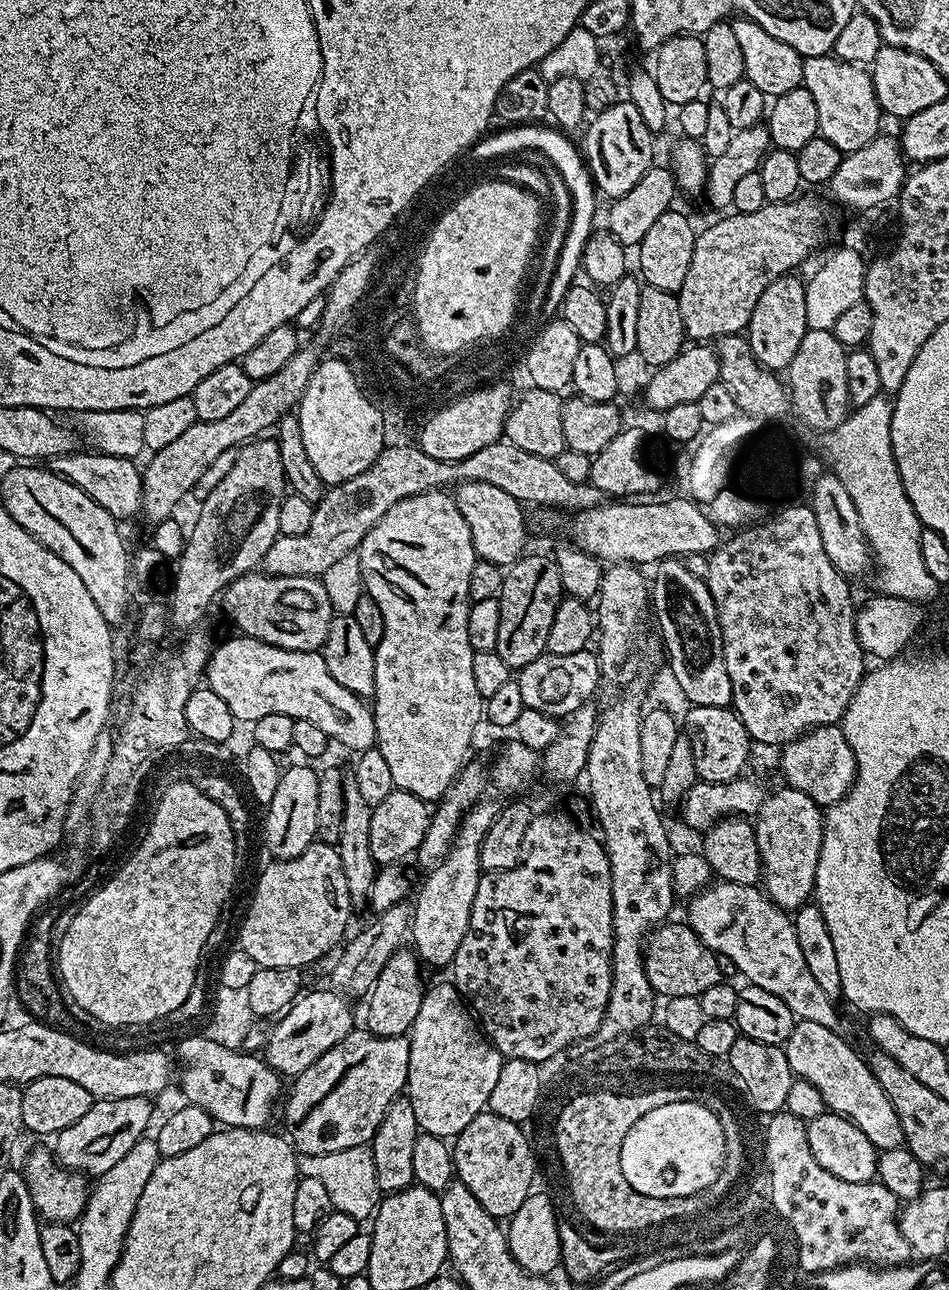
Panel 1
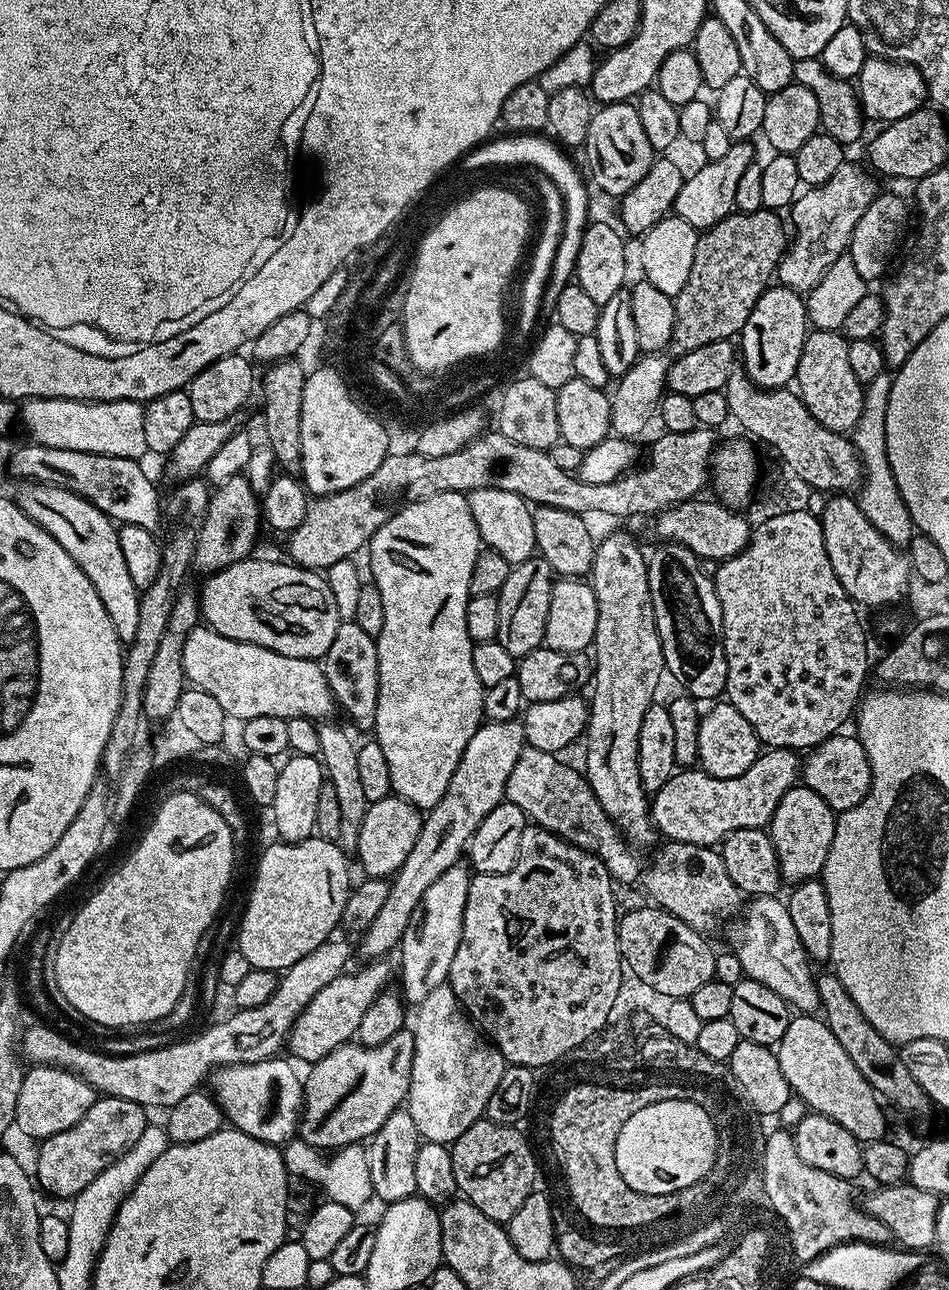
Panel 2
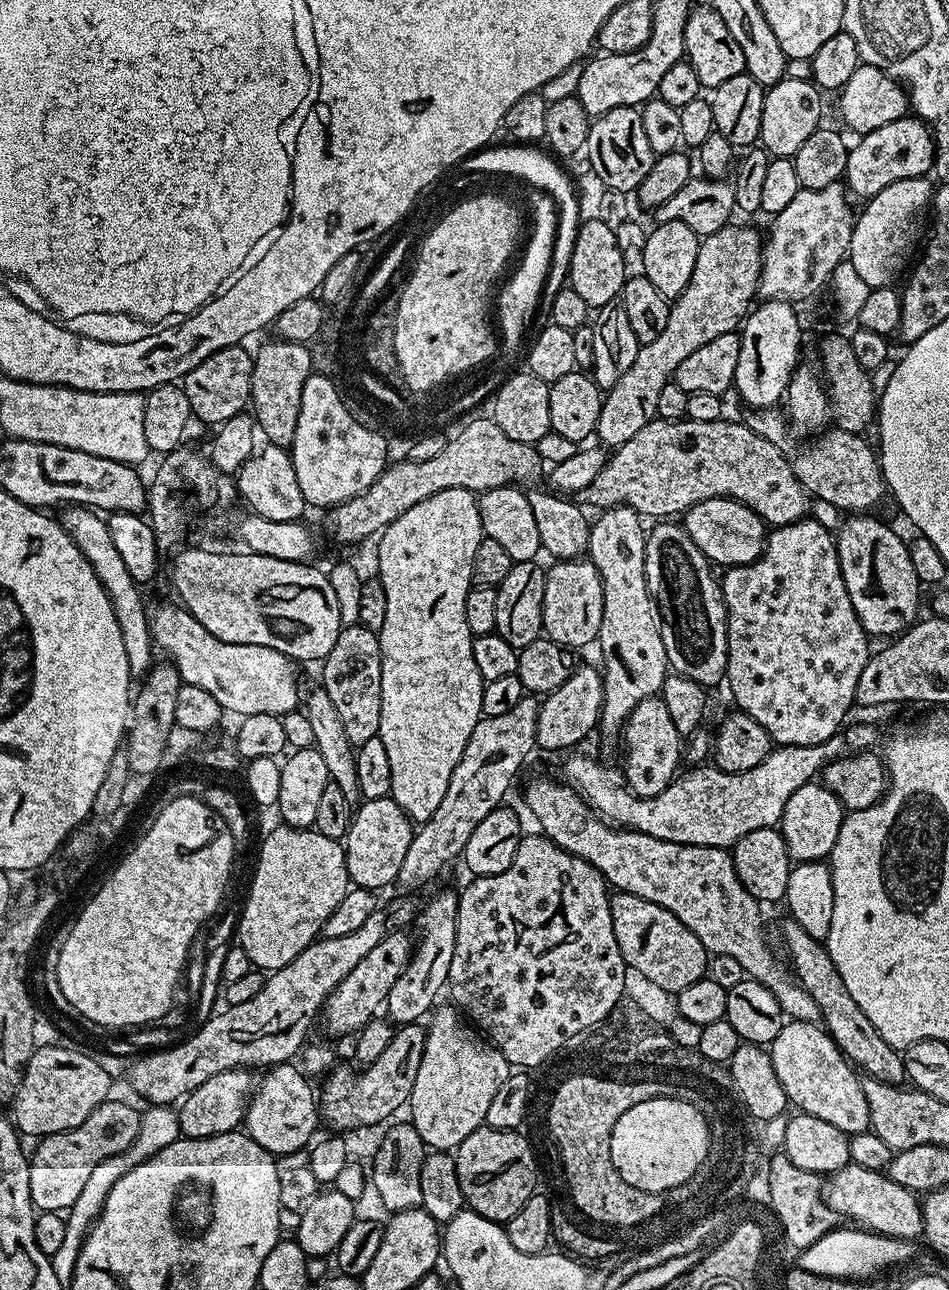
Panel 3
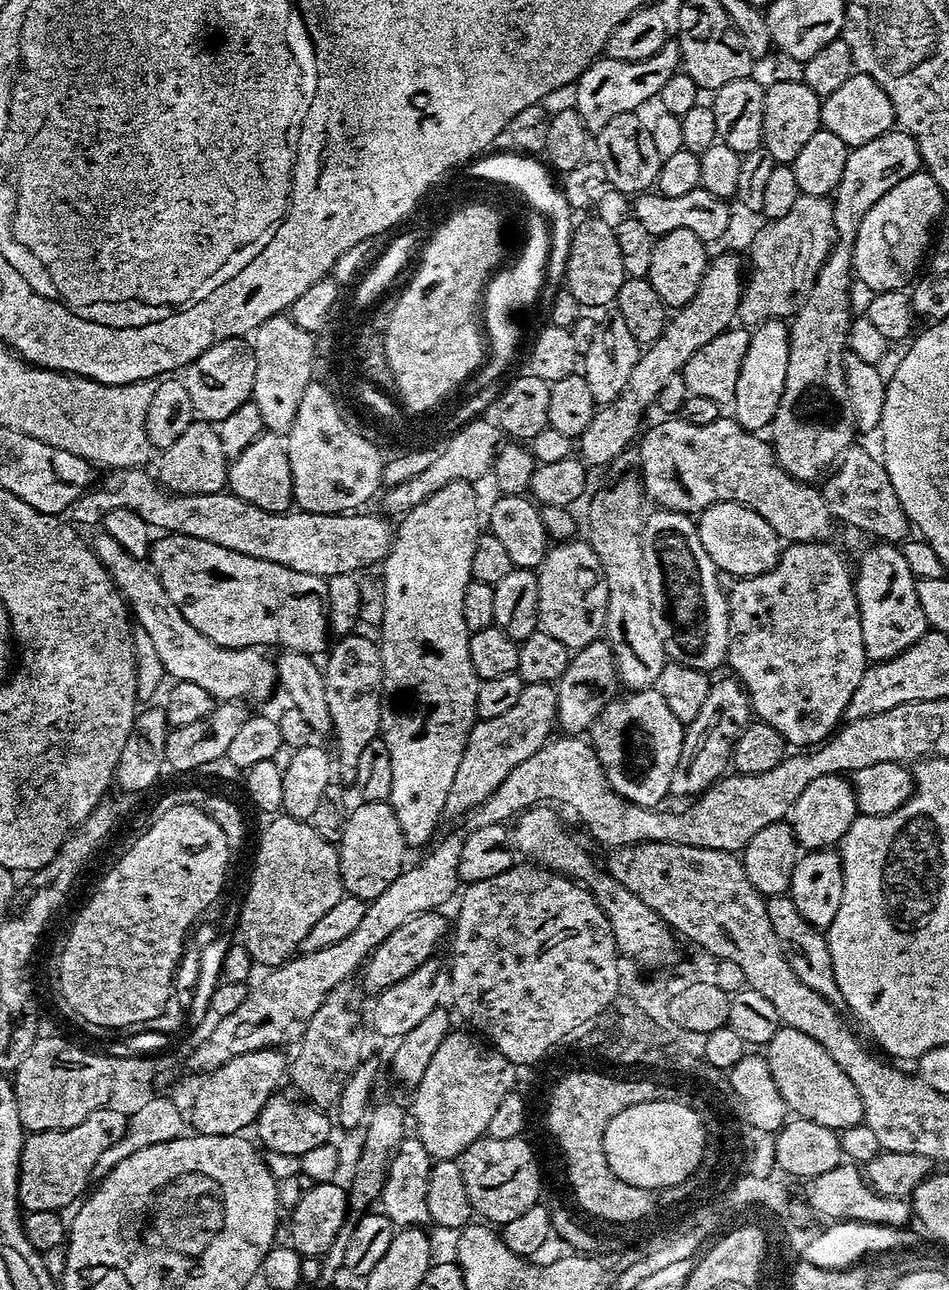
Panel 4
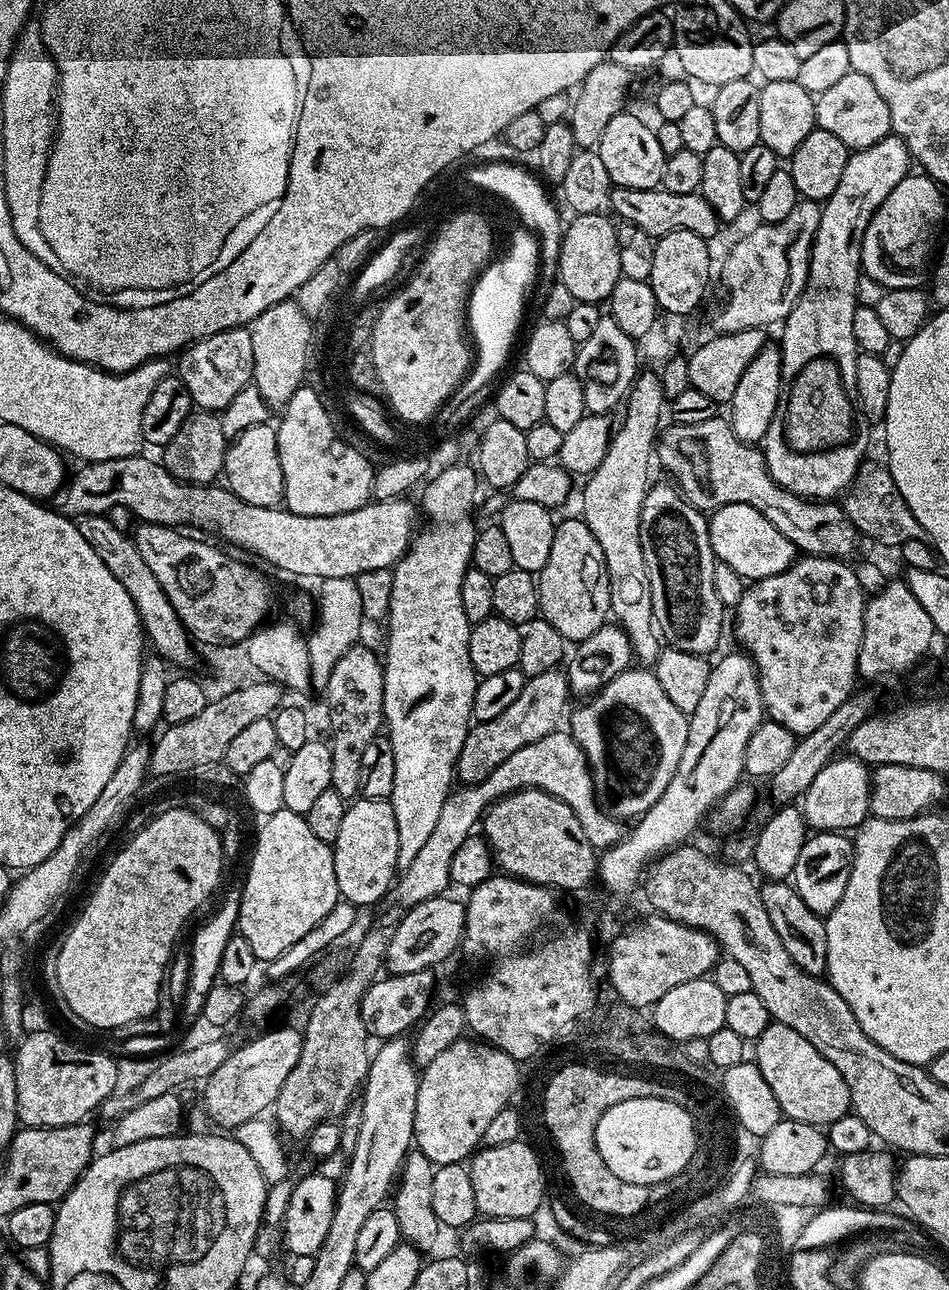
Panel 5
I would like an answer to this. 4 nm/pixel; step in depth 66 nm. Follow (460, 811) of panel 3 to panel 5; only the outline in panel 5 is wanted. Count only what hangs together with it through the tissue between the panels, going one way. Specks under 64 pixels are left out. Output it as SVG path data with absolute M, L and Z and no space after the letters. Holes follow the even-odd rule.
M557 670L527 677L522 686L522 694L498 718L481 720L473 723L466 734L466 742L456 759L455 779L461 785L477 784L498 766L498 762L506 762L514 750L522 750L522 746L530 746L530 742L538 742L538 738L546 738L546 734L557 731L561 727L560 719L569 711L568 677Z

